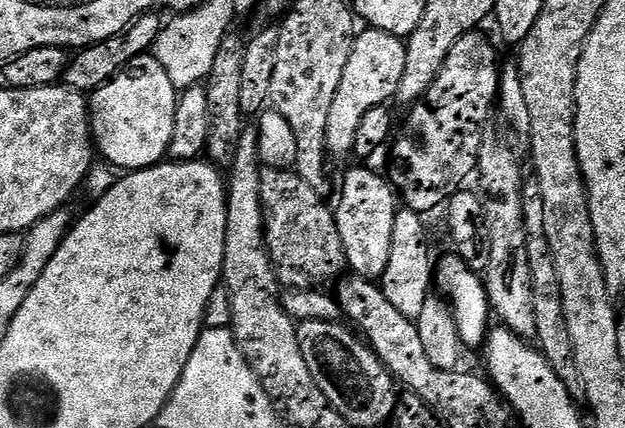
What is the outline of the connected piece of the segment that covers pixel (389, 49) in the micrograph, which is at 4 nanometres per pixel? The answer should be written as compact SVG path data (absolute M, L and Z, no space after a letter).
M363 28L354 38L352 55L348 55L348 67L344 67L344 79L340 79L340 91L332 101L332 111L328 114L328 139L326 148L338 157L353 154L356 130L364 120L364 115L372 107L387 104L397 94L406 74L406 41L388 31Z

